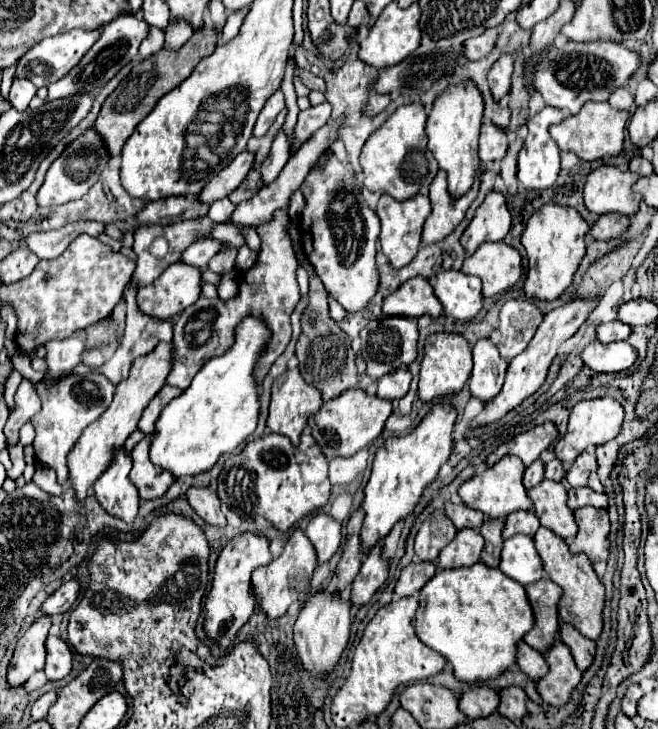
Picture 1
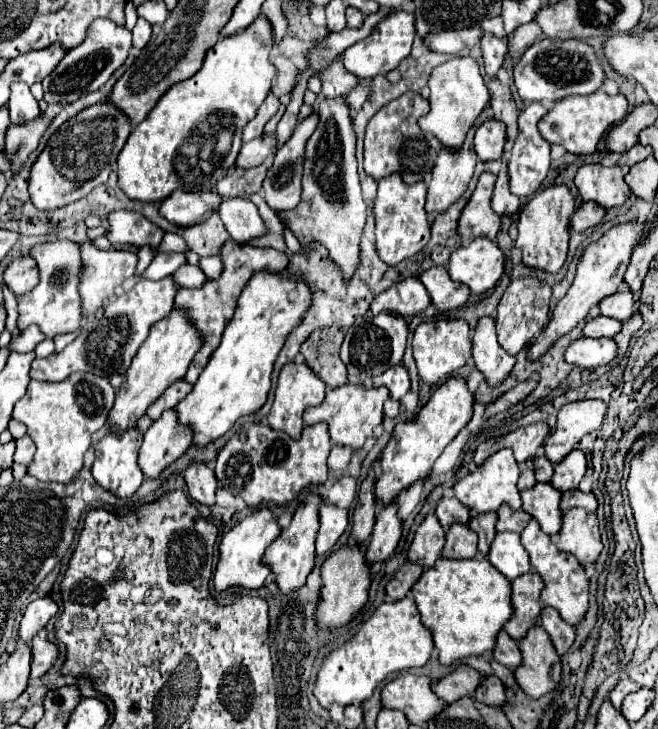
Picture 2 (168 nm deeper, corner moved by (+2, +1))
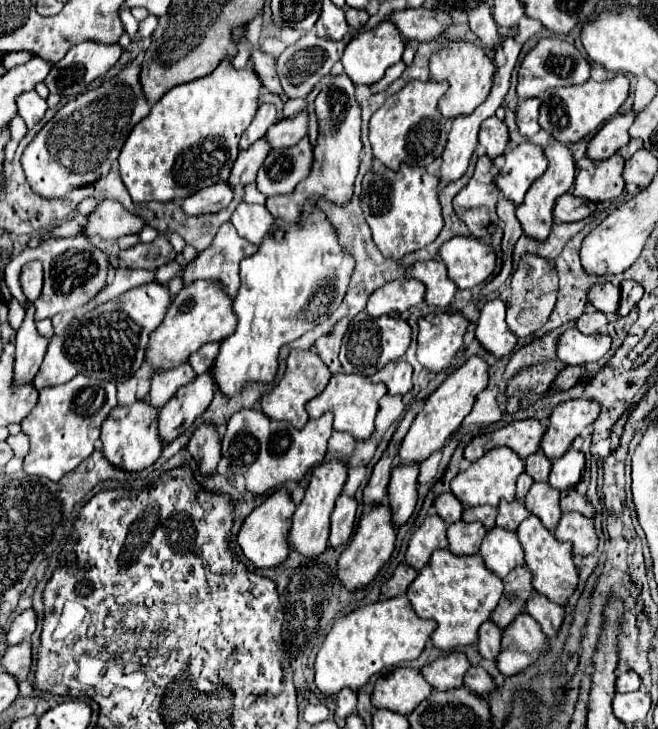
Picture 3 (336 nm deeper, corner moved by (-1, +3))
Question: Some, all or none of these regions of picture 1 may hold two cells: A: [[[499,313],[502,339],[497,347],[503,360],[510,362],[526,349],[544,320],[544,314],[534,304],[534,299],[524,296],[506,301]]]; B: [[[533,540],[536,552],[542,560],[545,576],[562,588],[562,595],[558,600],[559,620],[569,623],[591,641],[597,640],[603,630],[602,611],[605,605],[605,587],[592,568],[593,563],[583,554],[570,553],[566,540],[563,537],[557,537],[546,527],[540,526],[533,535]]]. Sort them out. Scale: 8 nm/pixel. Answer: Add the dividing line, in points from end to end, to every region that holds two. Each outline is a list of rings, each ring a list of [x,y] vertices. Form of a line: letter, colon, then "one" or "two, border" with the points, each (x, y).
A: one
B: one

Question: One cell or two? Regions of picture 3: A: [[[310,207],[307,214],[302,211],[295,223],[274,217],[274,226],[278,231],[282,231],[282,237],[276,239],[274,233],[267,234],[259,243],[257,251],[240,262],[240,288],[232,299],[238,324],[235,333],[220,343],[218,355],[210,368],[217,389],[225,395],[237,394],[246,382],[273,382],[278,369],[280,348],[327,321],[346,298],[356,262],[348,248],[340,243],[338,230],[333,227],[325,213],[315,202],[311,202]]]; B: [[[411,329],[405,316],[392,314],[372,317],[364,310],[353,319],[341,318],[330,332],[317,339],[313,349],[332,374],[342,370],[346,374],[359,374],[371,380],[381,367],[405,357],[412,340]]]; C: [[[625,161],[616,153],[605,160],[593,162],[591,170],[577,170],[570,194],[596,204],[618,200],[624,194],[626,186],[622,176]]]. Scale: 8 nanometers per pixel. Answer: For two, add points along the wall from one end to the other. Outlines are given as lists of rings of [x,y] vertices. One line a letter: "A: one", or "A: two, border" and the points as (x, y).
A: one
B: two, border (350, 319), (341, 338), (337, 357), (341, 369)
C: one

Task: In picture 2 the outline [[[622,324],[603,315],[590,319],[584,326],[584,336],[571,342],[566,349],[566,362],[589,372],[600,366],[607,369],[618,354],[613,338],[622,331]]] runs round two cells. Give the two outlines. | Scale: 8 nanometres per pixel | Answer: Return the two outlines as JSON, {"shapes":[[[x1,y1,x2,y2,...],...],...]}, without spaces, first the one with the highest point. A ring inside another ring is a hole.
{"shapes":[[[599,315,597,318,590,319,584,326,583,337,592,339,614,338,616,334,622,331,623,322,612,318]],[[582,337,574,340,565,352,565,360,574,367,588,369,600,366,608,368,618,354,618,345,613,338,592,339]]]}

